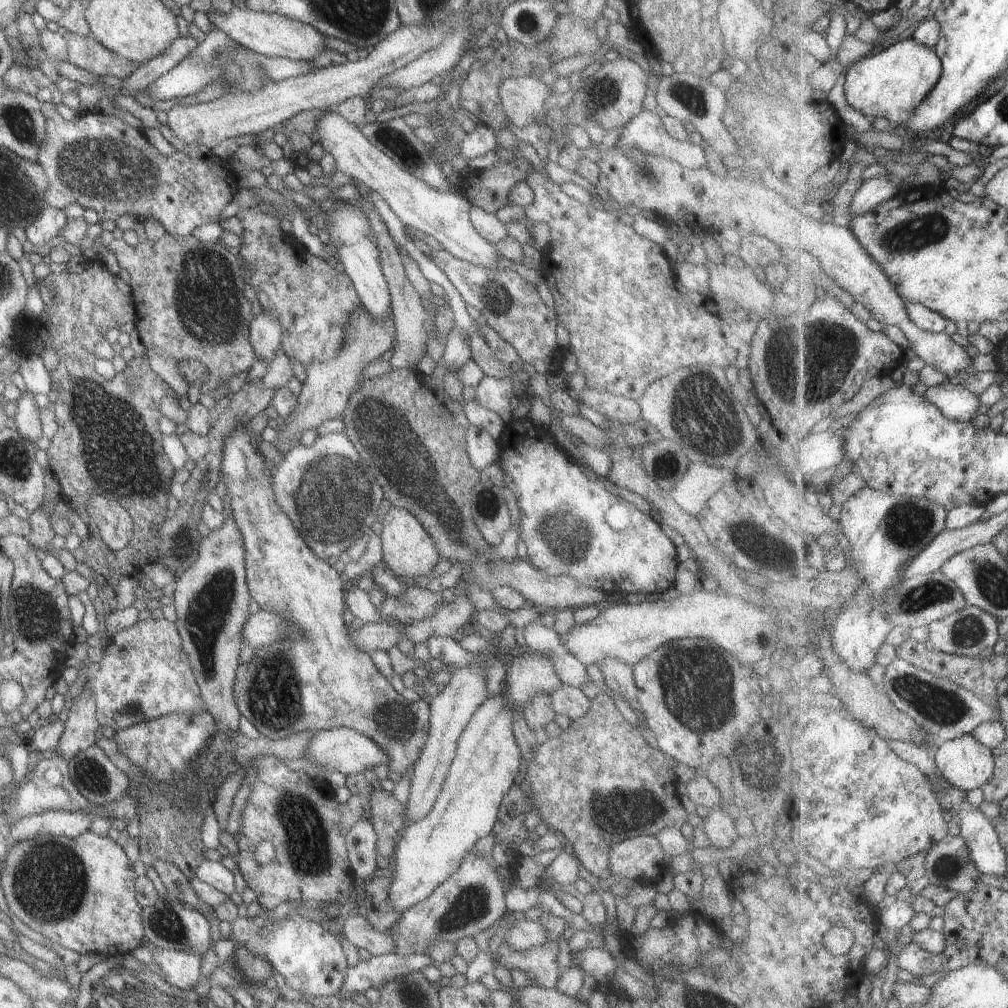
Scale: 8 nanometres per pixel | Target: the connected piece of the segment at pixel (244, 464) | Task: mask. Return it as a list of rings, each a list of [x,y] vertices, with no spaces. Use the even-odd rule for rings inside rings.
[[[245,425],[232,429],[229,436],[223,442],[222,455],[220,460],[220,477],[223,477],[224,484],[226,487],[226,494],[229,496],[229,508],[231,508],[231,518],[235,521],[237,528],[239,529],[243,544],[244,544],[244,573],[246,576],[246,587],[250,600],[257,602],[257,606],[261,610],[269,611],[274,613],[282,621],[290,627],[290,630],[298,637],[279,637],[269,644],[259,647],[255,651],[255,656],[247,664],[240,664],[237,667],[234,683],[232,684],[232,693],[234,696],[234,703],[241,716],[244,716],[253,726],[258,730],[260,735],[272,738],[280,739],[289,736],[290,734],[298,733],[299,731],[310,730],[312,732],[332,729],[335,727],[347,727],[361,734],[364,734],[367,738],[370,738],[373,742],[376,742],[384,751],[387,757],[388,766],[388,778],[395,784],[399,782],[402,774],[407,770],[411,769],[413,763],[416,761],[418,754],[420,753],[421,747],[426,741],[427,732],[427,721],[430,715],[428,704],[422,699],[417,701],[409,702],[395,690],[389,684],[389,681],[377,671],[377,668],[373,665],[373,661],[367,653],[360,648],[350,639],[348,630],[346,629],[345,623],[343,623],[344,608],[344,594],[343,586],[339,580],[338,573],[333,569],[332,562],[321,560],[317,558],[317,555],[309,550],[308,546],[305,546],[301,535],[297,534],[295,527],[292,522],[281,512],[281,509],[277,506],[275,499],[273,498],[273,491],[271,490],[271,481],[269,468],[264,460],[264,457],[259,451],[259,436],[250,436],[246,430]]]

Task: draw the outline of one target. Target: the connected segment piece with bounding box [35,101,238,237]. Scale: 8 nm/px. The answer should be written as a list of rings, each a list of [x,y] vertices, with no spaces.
[[[43,101],[39,110],[44,118],[45,132],[36,154],[35,163],[47,177],[45,204],[63,210],[68,204],[79,204],[81,208],[95,210],[100,220],[117,220],[128,214],[134,220],[143,222],[153,218],[170,235],[187,236],[200,224],[219,222],[220,212],[237,192],[235,172],[226,159],[211,156],[208,160],[190,158],[180,150],[163,155],[147,141],[142,132],[127,125],[119,117],[101,112],[79,112],[73,120],[63,119],[54,104]]]

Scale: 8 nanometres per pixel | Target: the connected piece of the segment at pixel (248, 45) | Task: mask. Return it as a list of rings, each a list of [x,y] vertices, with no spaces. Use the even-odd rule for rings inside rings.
[[[232,6],[226,13],[217,13],[210,7],[205,14],[211,25],[220,28],[233,42],[259,55],[310,62],[319,52],[328,48],[323,43],[322,34],[312,26],[275,13]]]

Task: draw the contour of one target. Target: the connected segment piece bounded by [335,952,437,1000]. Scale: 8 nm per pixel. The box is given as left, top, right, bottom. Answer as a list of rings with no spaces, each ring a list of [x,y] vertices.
[[[389,952],[384,955],[369,956],[365,962],[359,961],[346,970],[343,984],[335,996],[344,1000],[352,992],[363,993],[371,987],[378,989],[395,977],[420,971],[429,964],[437,963],[427,954],[396,955]]]

